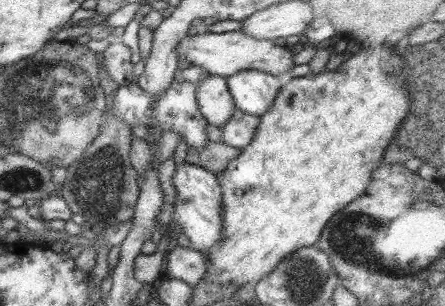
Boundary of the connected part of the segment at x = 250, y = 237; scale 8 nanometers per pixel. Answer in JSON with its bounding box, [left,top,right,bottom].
[203,44,412,287]

